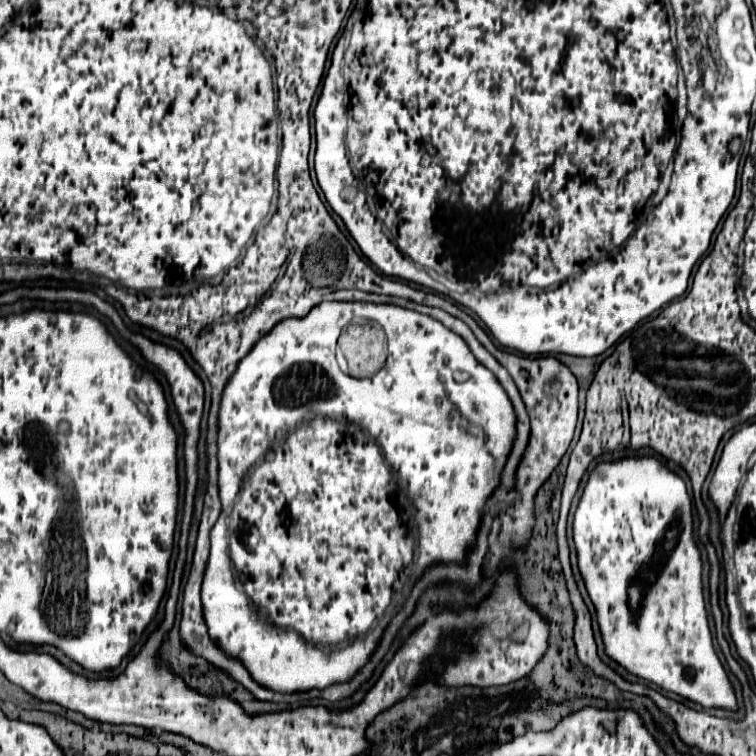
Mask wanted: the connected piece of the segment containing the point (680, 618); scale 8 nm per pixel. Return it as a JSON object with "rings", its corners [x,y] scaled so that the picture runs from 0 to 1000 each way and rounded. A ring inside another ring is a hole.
{"rings":[[[868,603],[794,611],[780,627],[759,677],[765,754],[788,804],[799,862],[828,889],[892,915],[929,937],[976,942],[971,907],[944,860],[931,799],[929,733],[918,712],[915,659],[907,638]]]}

